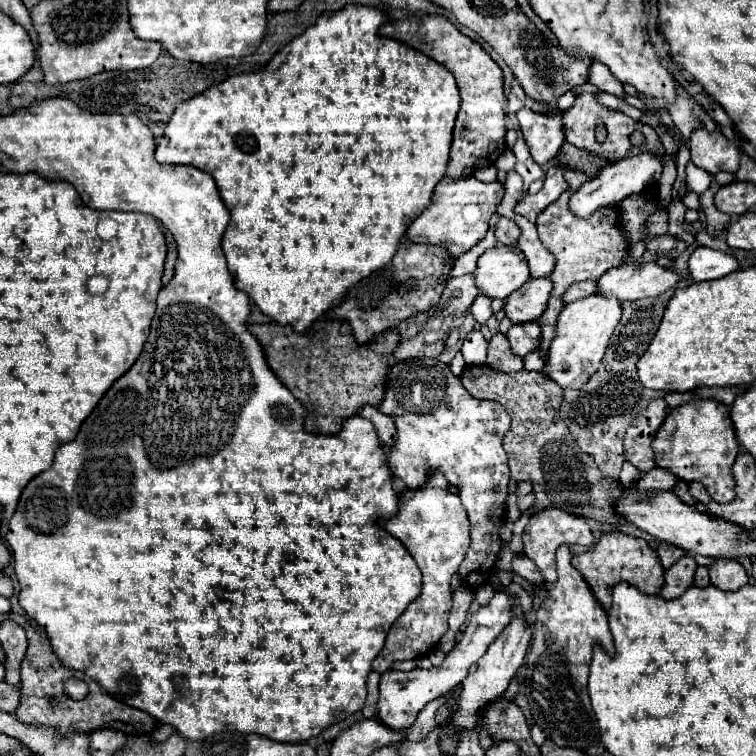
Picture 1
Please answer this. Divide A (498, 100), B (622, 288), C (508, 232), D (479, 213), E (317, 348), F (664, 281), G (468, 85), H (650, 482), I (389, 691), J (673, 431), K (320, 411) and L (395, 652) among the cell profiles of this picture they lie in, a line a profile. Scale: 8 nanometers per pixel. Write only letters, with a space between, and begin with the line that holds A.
A G
B F
C
D
E K
H
I
J
L

